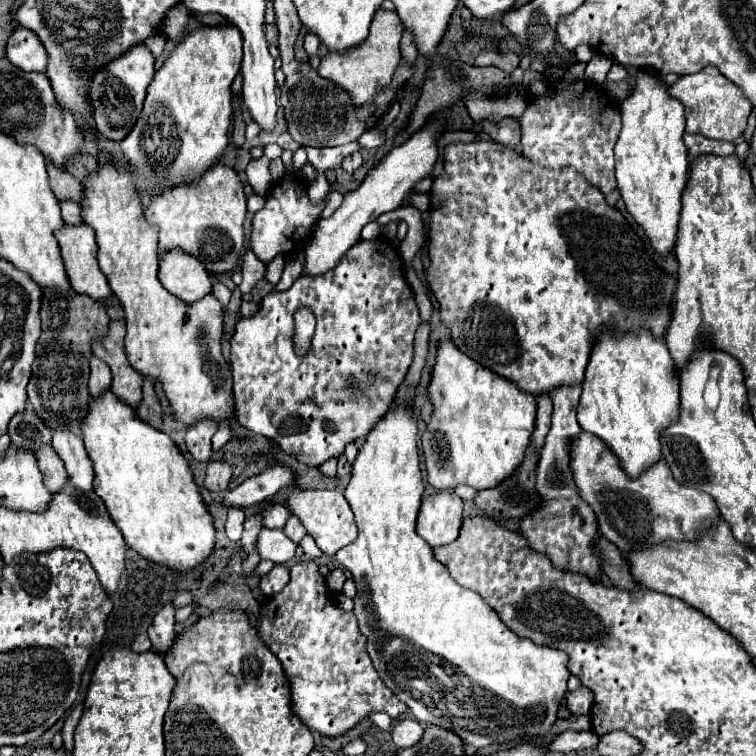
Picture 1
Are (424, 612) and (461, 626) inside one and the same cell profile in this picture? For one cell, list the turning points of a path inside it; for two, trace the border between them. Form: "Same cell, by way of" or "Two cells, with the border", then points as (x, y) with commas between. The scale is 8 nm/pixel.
Same cell, by way of (440, 625)

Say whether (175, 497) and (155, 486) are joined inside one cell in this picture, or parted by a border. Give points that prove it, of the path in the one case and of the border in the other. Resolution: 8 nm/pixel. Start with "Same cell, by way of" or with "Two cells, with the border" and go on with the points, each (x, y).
Same cell, by way of (160, 496)

